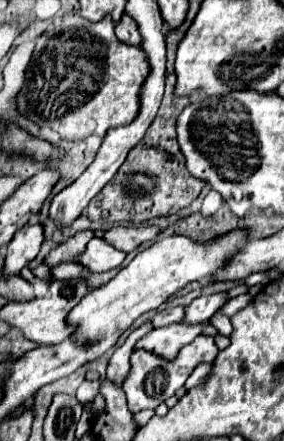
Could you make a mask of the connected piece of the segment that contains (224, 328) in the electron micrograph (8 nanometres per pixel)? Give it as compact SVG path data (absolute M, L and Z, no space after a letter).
M220 310L214 312L214 316L210 318L210 324L212 324L212 326L218 330L218 334L222 334L222 336L228 336L228 334L232 332L230 320L228 320L226 316L220 316Z

